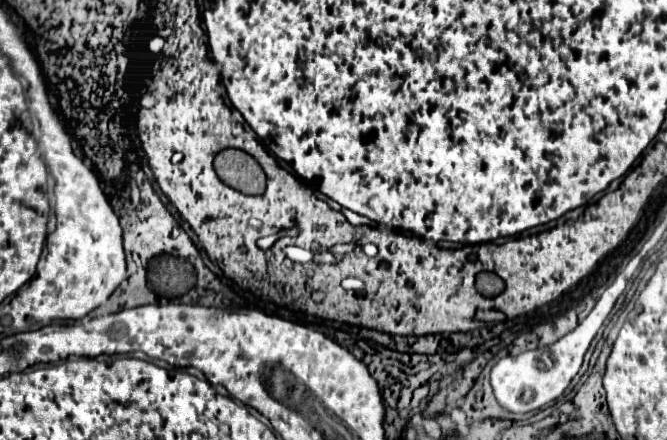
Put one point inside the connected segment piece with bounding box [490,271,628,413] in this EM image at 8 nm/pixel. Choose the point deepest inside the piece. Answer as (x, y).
(522, 383)

